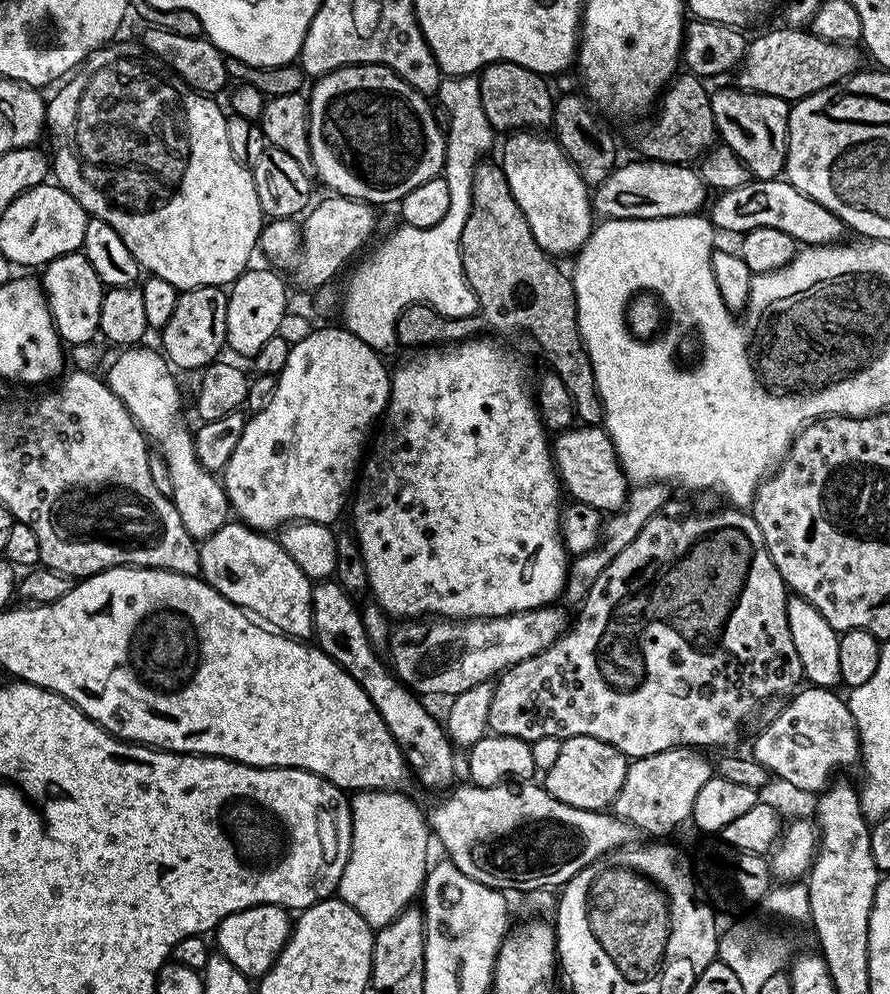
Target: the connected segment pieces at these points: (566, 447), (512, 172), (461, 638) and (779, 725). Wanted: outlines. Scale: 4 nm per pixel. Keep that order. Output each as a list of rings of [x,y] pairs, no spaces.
[[[573,426],[567,428],[565,432],[559,433],[551,441],[552,461],[556,464],[556,474],[560,477],[563,491],[568,492],[573,501],[577,504],[585,504],[591,508],[597,508],[601,514],[611,514],[619,512],[628,501],[630,491],[630,481],[624,475],[624,467],[620,465],[620,460],[616,457],[616,451],[612,445],[612,437],[608,434],[608,429],[603,426]]]
[[[536,130],[511,133],[505,139],[508,141],[504,144],[502,167],[510,194],[514,194],[514,202],[518,202],[526,222],[530,222],[538,246],[553,258],[571,257],[588,241],[594,227],[590,188],[555,139],[544,135],[548,134]]]
[[[545,606],[542,608],[535,608],[529,612],[515,612],[509,616],[485,616],[483,618],[477,618],[474,620],[454,620],[451,618],[408,618],[400,624],[391,629],[390,639],[386,645],[386,651],[392,655],[390,659],[390,668],[395,672],[397,678],[401,680],[403,684],[408,685],[413,692],[419,694],[421,697],[429,698],[428,696],[445,696],[445,698],[451,698],[462,694],[462,690],[470,690],[470,686],[478,686],[478,682],[486,682],[493,678],[499,677],[500,673],[512,668],[515,664],[522,663],[523,660],[539,654],[539,652],[546,651],[551,644],[554,643],[560,636],[563,636],[570,627],[570,616],[563,612],[562,609],[556,608],[560,606]]]
[[[801,687],[791,697],[793,700],[757,734],[750,756],[775,779],[785,779],[791,785],[815,794],[823,792],[833,777],[839,773],[836,771],[840,767],[848,768],[852,763],[860,760],[860,732],[856,729],[856,723],[848,709],[847,699],[843,695],[839,696],[838,693],[839,691],[830,688]]]

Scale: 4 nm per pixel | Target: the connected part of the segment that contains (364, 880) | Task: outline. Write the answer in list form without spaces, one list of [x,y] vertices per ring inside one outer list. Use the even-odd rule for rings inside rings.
[[[377,790],[375,792],[358,792],[351,797],[350,807],[352,809],[352,852],[348,856],[346,862],[346,870],[342,870],[342,878],[340,885],[337,888],[337,895],[339,899],[347,902],[352,909],[358,910],[365,918],[369,927],[379,930],[388,925],[393,918],[400,915],[408,905],[411,905],[416,897],[421,893],[424,887],[425,876],[427,875],[430,867],[430,859],[428,860],[428,836],[430,840],[430,824],[426,819],[426,812],[423,812],[414,801],[408,796],[403,796],[403,791],[400,790]]]

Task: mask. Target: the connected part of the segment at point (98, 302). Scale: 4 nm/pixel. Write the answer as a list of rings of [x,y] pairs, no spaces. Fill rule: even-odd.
[[[79,251],[59,256],[43,265],[42,272],[42,289],[61,341],[68,346],[93,343],[100,331],[102,298],[106,291],[106,286],[98,278],[98,274],[94,274],[94,266],[90,266],[83,251]]]

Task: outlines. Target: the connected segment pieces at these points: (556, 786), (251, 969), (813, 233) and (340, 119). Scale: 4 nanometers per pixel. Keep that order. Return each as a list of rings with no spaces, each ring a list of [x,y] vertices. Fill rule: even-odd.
[[[580,736],[561,739],[558,759],[543,773],[542,787],[558,798],[558,802],[566,802],[566,806],[599,812],[616,801],[622,782],[626,782],[629,763],[628,757],[598,738]]]
[[[259,904],[227,916],[214,929],[214,937],[220,947],[217,948],[219,955],[227,958],[244,976],[259,978],[275,966],[292,933],[292,926],[289,909],[281,908],[279,904]]]
[[[749,178],[742,186],[720,192],[717,197],[710,204],[712,224],[724,232],[743,234],[770,226],[770,230],[782,230],[782,234],[790,234],[790,238],[800,246],[834,244],[845,239],[846,225],[834,213],[826,210],[822,202],[814,202],[814,198],[802,194],[787,178]]]
[[[349,64],[346,68],[339,68],[330,74],[319,77],[312,88],[312,96],[308,101],[308,141],[310,142],[310,154],[312,155],[311,171],[315,179],[320,180],[328,187],[329,193],[364,200],[367,204],[381,206],[380,204],[392,204],[400,202],[404,196],[410,194],[415,187],[421,186],[428,179],[434,179],[441,175],[444,167],[444,138],[445,133],[440,132],[438,122],[435,121],[433,105],[421,92],[416,92],[406,81],[388,68],[380,64]]]

